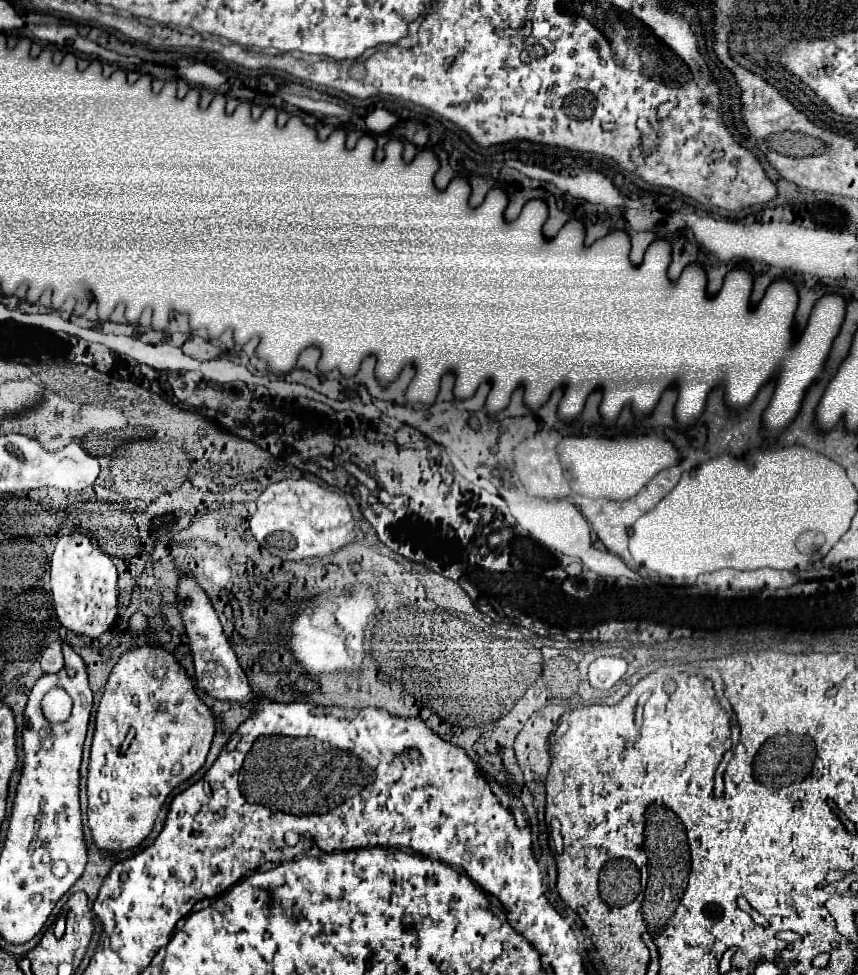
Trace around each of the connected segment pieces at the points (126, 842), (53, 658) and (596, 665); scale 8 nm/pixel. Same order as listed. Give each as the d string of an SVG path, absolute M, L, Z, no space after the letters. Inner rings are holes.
M139 647L125 653L109 675L95 719L95 735L91 745L87 778L87 816L93 843L101 851L109 851L109 853L129 851L139 847L153 831L159 811L165 799L169 797L169 793L203 767L213 733L215 733L215 719L211 711L197 697L191 679L185 675L185 671L181 671L179 663L173 659L171 653L167 653L161 647ZM131 727L137 731L137 737L133 739L127 753L121 755L119 751L121 743L125 741ZM175 765L181 765L181 771L177 775L173 775Z
M53 641L43 657L41 657L41 667L45 673L57 673L63 667L63 653L61 653L61 641Z
M597 657L589 665L589 683L597 689L611 689L627 671L627 661L623 657Z

